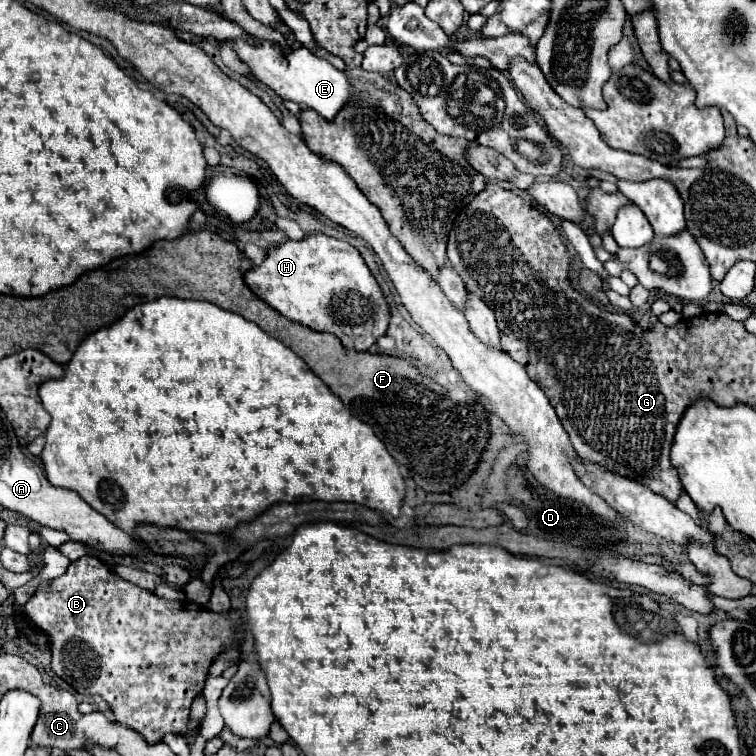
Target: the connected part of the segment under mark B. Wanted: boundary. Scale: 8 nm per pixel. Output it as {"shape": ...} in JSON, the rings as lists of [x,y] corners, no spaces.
{"shape":[[[80,557],[78,561],[72,561],[68,565],[68,571],[58,577],[58,579],[52,579],[44,589],[38,589],[30,599],[28,603],[24,605],[24,611],[28,615],[28,619],[38,627],[42,629],[48,639],[50,639],[50,645],[52,645],[52,671],[64,679],[68,685],[72,685],[78,693],[82,695],[100,695],[114,711],[116,715],[116,721],[120,721],[122,725],[126,727],[132,727],[136,729],[148,743],[156,743],[156,741],[162,741],[164,733],[186,733],[186,723],[188,723],[188,715],[190,715],[190,705],[194,701],[196,695],[202,693],[204,689],[204,681],[206,681],[206,675],[208,675],[208,667],[212,665],[212,661],[216,659],[216,655],[232,641],[232,633],[238,631],[240,627],[240,619],[236,613],[224,613],[224,615],[218,615],[218,613],[212,613],[192,601],[168,601],[168,599],[162,599],[146,589],[140,589],[138,585],[132,585],[128,581],[124,581],[122,577],[118,577],[108,565],[104,565],[100,559],[96,557]]]}

